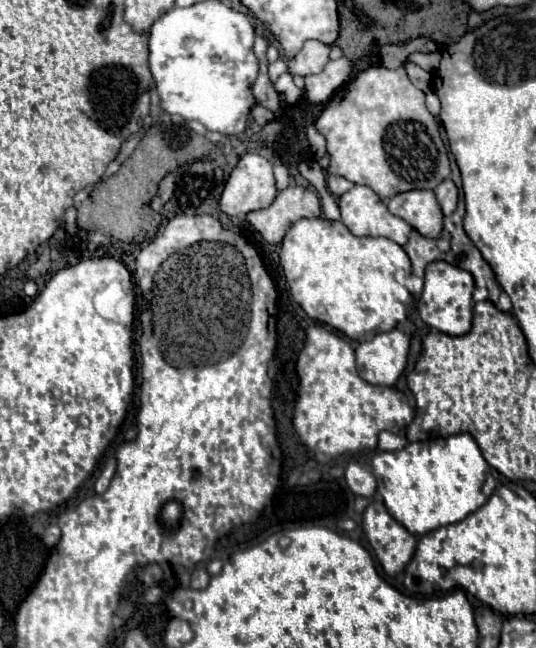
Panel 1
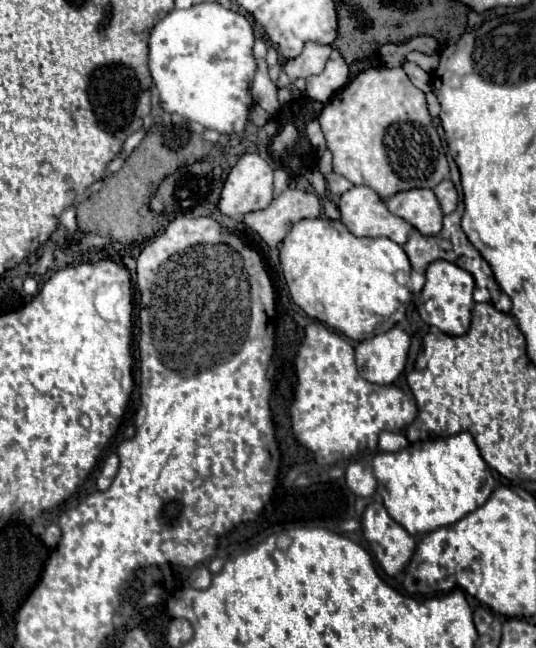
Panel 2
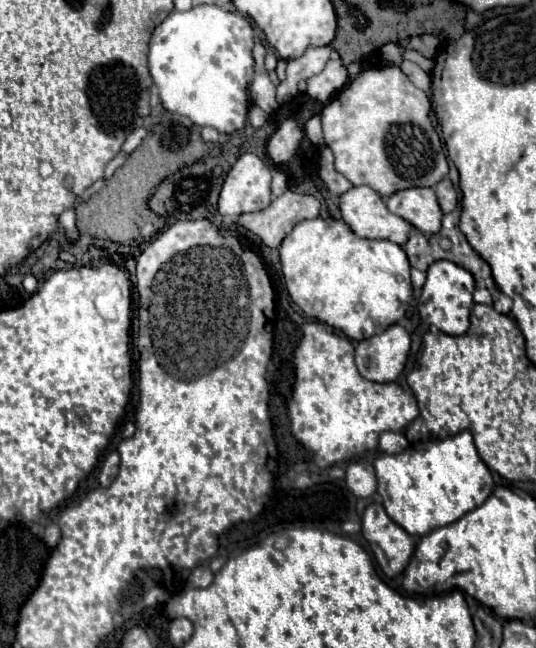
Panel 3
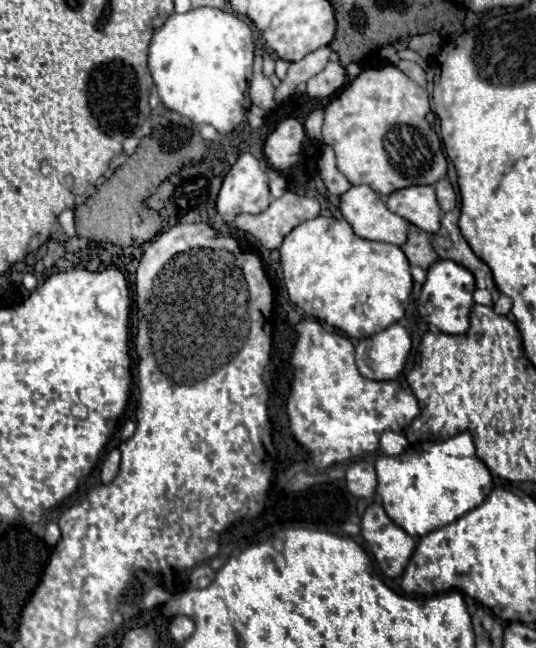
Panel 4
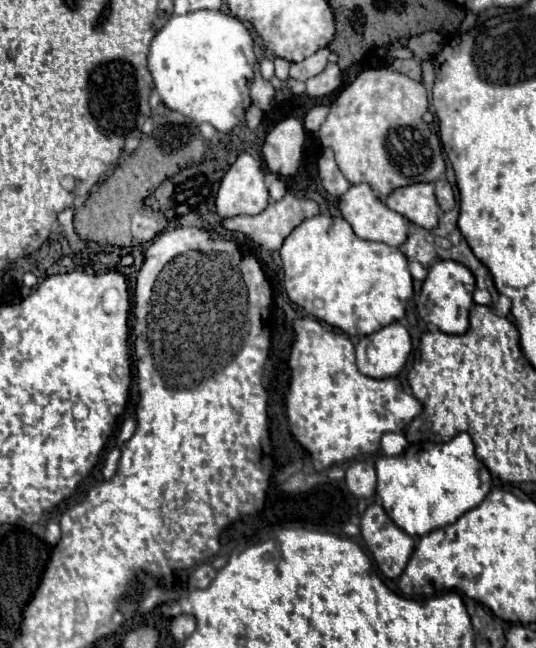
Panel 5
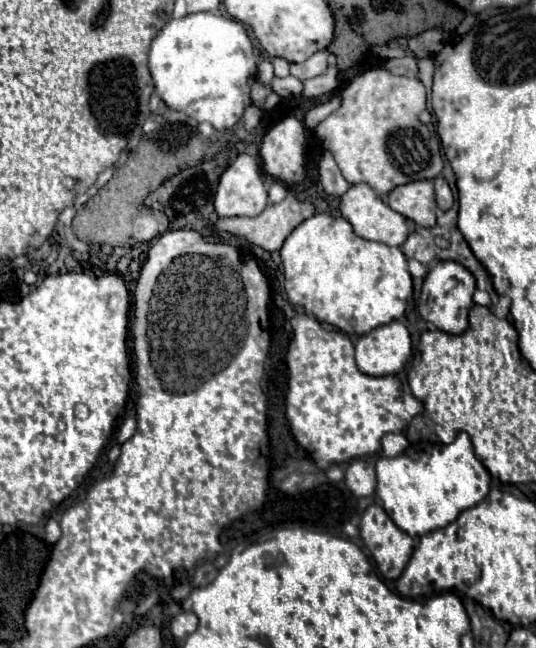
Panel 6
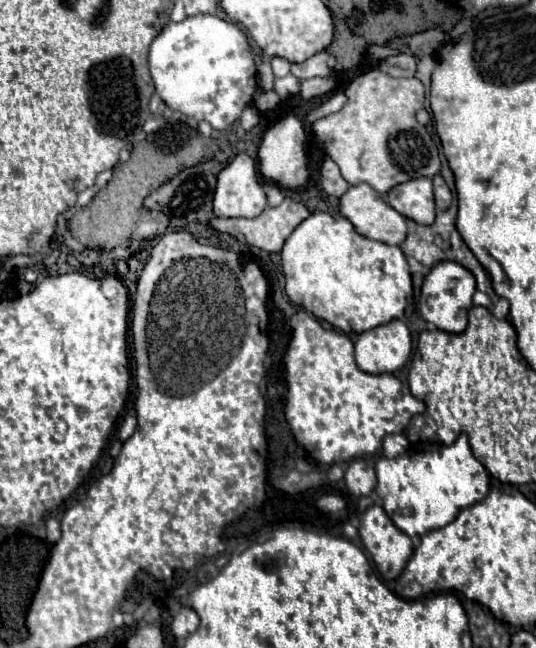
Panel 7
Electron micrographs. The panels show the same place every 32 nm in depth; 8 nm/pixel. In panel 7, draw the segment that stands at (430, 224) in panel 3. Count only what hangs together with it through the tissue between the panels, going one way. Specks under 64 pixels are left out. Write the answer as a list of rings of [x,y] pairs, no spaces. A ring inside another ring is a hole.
[[[414,178],[394,186],[388,192],[388,204],[398,210],[402,216],[412,218],[418,224],[432,224],[436,216],[432,180],[430,178]]]

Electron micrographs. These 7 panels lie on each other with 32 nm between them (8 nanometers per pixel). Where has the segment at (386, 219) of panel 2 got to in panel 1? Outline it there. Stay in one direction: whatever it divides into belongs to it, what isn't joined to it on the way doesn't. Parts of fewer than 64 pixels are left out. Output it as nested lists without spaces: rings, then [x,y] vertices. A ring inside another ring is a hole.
[[[354,186],[338,200],[342,222],[356,236],[384,236],[404,246],[412,226],[388,212],[386,204],[368,186]]]

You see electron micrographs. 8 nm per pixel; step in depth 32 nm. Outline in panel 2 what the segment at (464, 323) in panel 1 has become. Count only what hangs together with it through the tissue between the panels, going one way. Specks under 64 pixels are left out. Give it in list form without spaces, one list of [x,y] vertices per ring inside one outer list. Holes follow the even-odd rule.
[[[436,260],[426,270],[426,284],[424,284],[420,300],[418,300],[420,318],[426,324],[436,326],[444,334],[450,334],[450,336],[466,334],[470,328],[470,312],[474,308],[472,292],[474,292],[472,274],[468,274],[466,270],[460,270],[460,266],[456,266],[452,262]]]

